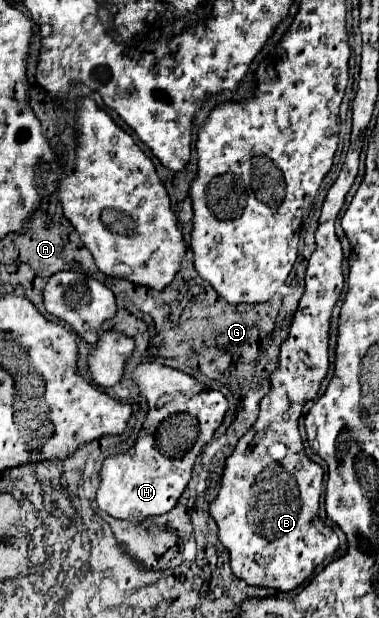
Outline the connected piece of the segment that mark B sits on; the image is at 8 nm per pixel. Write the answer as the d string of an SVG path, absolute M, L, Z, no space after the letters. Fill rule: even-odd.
M352 142L350 146L352 152L346 154L342 172L334 186L330 188L326 202L322 206L320 214L320 226L316 230L316 250L308 260L308 270L306 270L306 292L298 304L298 310L294 314L292 326L290 326L290 336L282 344L280 350L280 366L276 372L272 372L270 382L272 390L266 394L260 402L260 416L258 422L240 438L234 454L226 460L224 476L222 476L222 486L218 492L218 498L210 504L210 516L218 524L218 538L220 542L230 550L230 566L232 572L244 580L250 586L264 586L264 588L274 588L278 592L288 592L300 586L314 570L316 566L322 564L324 558L332 556L336 546L330 542L318 528L314 526L314 516L318 514L320 506L320 494L322 494L322 476L324 470L320 464L312 462L302 446L302 438L298 432L298 418L302 414L302 408L308 400L318 396L318 390L328 374L330 360L328 360L328 336L330 336L330 318L336 302L340 300L342 288L344 288L344 276L342 276L342 244L336 236L334 222L342 210L342 202L348 194L348 190L354 184L354 178L358 174L358 162L360 162L360 146ZM274 444L284 444L286 450L280 458L272 456L270 448Z

